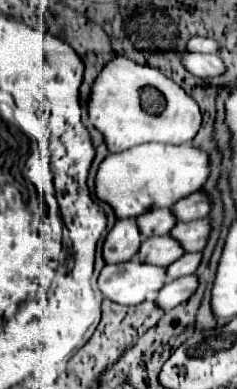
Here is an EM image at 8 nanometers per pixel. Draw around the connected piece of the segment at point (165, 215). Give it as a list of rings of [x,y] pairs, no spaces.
[[[148,210],[146,214],[140,214],[136,218],[138,228],[144,238],[148,236],[162,236],[170,234],[170,230],[176,226],[176,218],[172,210]]]

